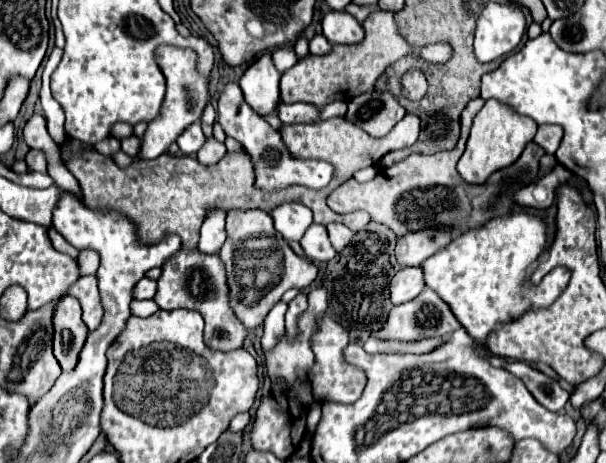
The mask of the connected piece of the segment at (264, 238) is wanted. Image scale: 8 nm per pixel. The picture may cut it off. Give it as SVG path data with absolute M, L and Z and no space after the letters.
M230 210L226 218L228 238L220 250L220 256L226 264L230 280L230 304L234 304L236 316L242 320L242 324L246 324L248 330L254 330L264 322L266 312L280 300L286 290L302 290L310 286L318 272L318 268L308 258L294 254L282 234L276 230L272 232L272 228L272 216L264 210Z

